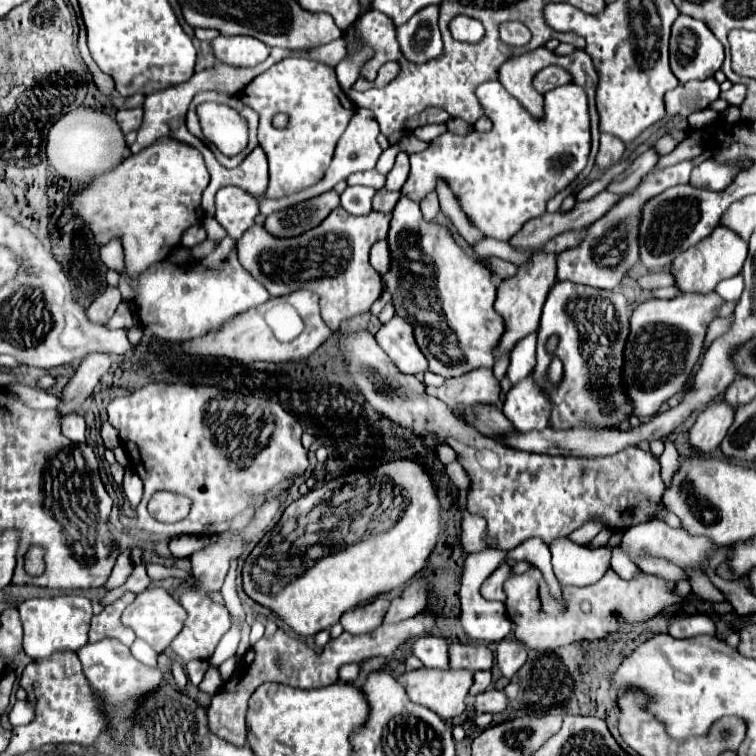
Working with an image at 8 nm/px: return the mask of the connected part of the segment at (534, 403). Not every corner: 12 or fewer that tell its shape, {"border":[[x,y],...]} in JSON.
{"border":[[529,378],[515,384],[503,414],[517,430],[547,428],[547,398]]}

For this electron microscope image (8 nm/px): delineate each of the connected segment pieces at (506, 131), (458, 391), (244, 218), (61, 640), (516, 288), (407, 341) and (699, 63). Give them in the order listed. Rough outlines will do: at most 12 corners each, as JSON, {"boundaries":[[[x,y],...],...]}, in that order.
{"boundaries":[[[499,80],[475,94],[491,132],[413,154],[403,194],[445,178],[507,240],[587,164],[581,86],[535,118]],[[489,368],[447,378],[425,391],[447,402],[495,404],[499,384]],[[215,200],[215,220],[227,236],[239,240],[255,226],[259,202],[243,200]],[[81,594],[25,600],[25,654],[49,660],[87,644]],[[555,254],[519,266],[499,284],[505,322],[495,358],[537,332],[555,284]],[[393,316],[375,340],[403,374],[427,370],[413,328]],[[683,14],[673,24],[671,70],[681,84],[707,80],[723,46],[707,24]]]}

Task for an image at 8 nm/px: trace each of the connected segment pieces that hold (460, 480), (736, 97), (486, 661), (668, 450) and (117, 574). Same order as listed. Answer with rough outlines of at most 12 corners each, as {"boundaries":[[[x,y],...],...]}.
{"boundaries":[[[459,462],[447,464],[449,478],[459,490],[469,490],[465,468]],[[735,84],[729,92],[721,92],[733,106],[741,106],[747,96],[745,84]],[[451,644],[451,670],[491,670],[487,646]],[[665,440],[661,454],[661,478],[667,486],[677,470],[677,448]],[[129,552],[117,558],[105,588],[121,586],[133,570]]]}

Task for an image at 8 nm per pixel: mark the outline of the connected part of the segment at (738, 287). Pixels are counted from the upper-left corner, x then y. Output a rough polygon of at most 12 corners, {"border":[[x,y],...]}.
{"border":[[741,274],[721,280],[715,292],[723,300],[739,300],[743,292]]}

